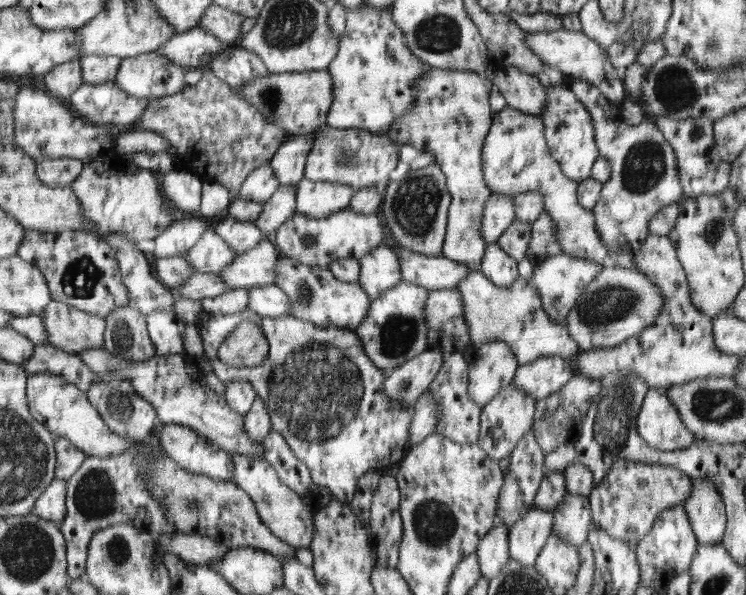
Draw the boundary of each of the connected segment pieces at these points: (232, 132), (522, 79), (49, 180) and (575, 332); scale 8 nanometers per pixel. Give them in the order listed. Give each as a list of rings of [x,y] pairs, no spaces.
[[[203,69],[203,76],[196,85],[188,86],[172,96],[150,101],[144,109],[143,118],[138,121],[137,130],[156,132],[170,146],[168,153],[176,162],[176,167],[198,174],[202,181],[220,182],[224,188],[228,188],[232,201],[238,198],[242,183],[249,174],[268,164],[287,138],[282,128],[270,123],[256,106],[240,98],[240,94],[229,83],[214,77],[207,69]]]
[[[512,66],[495,70],[491,81],[498,89],[506,104],[534,116],[539,116],[546,108],[546,87],[537,77],[528,76]]]
[[[43,158],[37,161],[38,178],[49,187],[70,187],[81,176],[85,163],[73,158]]]
[[[606,264],[578,297],[577,304],[565,318],[564,326],[582,351],[618,346],[656,321],[664,299],[660,288],[638,270]]]

